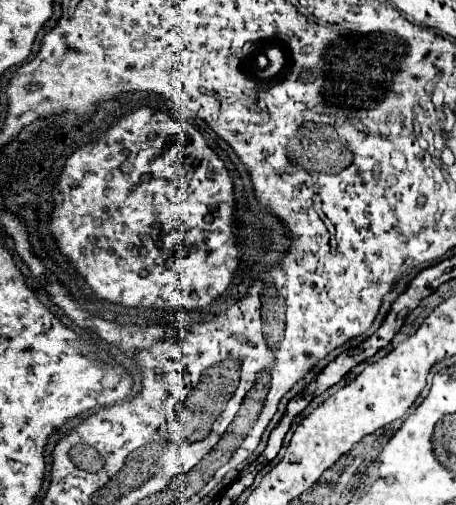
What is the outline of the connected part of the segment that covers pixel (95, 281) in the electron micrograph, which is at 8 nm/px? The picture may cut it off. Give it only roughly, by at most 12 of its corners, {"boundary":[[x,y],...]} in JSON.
{"boundary":[[140,107],[66,161],[50,231],[98,299],[204,307],[234,187]]}

